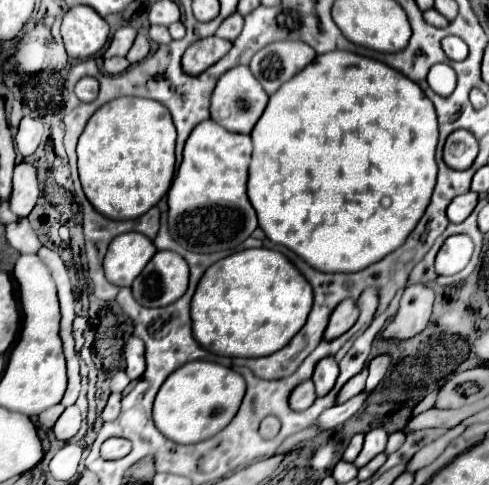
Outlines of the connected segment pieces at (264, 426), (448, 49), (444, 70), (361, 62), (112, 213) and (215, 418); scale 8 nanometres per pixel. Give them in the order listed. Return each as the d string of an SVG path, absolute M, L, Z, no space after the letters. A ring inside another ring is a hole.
M266 416L260 424L262 438L274 438L278 434L278 430L280 430L280 422L278 422L276 416Z
M446 36L442 40L442 48L450 60L464 60L468 56L468 48L466 48L464 40L460 40L456 36Z
M444 62L434 64L430 68L430 72L428 72L428 84L440 96L452 94L454 88L456 88L456 72L454 72L454 68L450 64L444 64Z
M334 50L328 54L316 56L312 64L308 64L296 78L290 78L280 86L276 94L270 96L270 102L256 122L252 130L252 162L250 162L250 178L248 178L248 198L258 214L258 224L264 230L264 234L274 242L290 248L300 258L304 258L312 268L320 272L356 272L364 270L366 266L378 262L380 258L388 256L392 250L404 244L404 238L414 230L416 222L422 218L426 206L430 204L430 196L436 184L436 144L438 144L438 122L436 122L436 110L432 102L426 98L424 92L420 92L420 86L416 86L412 80L408 80L404 74L400 74L394 68L388 68L382 62L376 62L372 58Z
M122 96L98 108L78 140L78 172L90 204L112 220L136 220L168 192L174 174L176 128L162 104Z
M194 360L174 370L154 400L154 424L176 444L196 444L218 434L238 412L244 398L244 378L218 362Z

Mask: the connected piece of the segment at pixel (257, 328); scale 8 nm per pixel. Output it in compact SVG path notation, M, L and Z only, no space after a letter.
M248 248L218 260L204 272L192 298L192 332L200 346L218 356L270 356L306 324L312 300L312 286L282 252Z

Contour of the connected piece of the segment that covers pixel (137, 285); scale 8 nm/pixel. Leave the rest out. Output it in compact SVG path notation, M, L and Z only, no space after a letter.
M156 252L132 284L136 302L158 308L176 302L188 288L188 264L176 252Z

